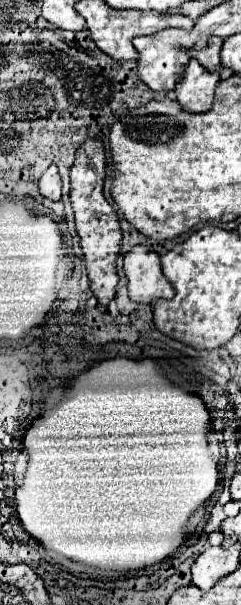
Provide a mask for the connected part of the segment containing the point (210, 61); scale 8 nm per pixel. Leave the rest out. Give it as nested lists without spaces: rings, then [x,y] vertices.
[[[212,36],[208,40],[208,48],[198,52],[198,54],[190,54],[192,58],[196,58],[202,66],[206,66],[210,72],[216,72],[222,68],[222,62],[220,62],[220,48],[222,48],[222,38],[218,36]]]

